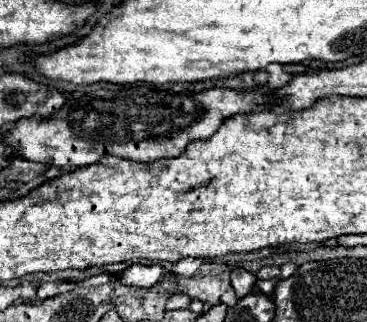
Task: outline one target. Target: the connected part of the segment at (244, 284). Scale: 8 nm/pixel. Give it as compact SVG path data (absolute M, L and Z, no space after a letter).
M234 269L230 273L230 281L232 281L232 287L234 287L238 299L242 299L242 297L246 297L248 293L254 291L256 275L250 273L250 271L246 271L246 269Z

